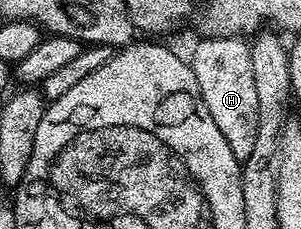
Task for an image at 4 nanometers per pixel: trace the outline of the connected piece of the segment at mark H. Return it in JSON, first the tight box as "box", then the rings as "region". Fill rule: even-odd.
{"box":[188,35,258,163],"region":[[[206,35],[203,38],[203,41],[195,47],[194,54],[188,57],[188,64],[196,75],[196,83],[200,87],[204,107],[208,107],[208,115],[212,115],[216,127],[220,127],[220,135],[228,139],[232,155],[236,155],[236,159],[241,163],[248,159],[248,155],[252,155],[252,147],[256,147],[258,130],[256,82],[252,76],[250,47],[242,37]]]}

